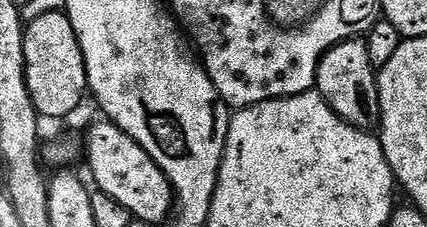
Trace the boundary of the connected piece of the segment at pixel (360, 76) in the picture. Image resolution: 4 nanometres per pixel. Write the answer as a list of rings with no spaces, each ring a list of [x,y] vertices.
[[[365,40],[342,41],[329,50],[318,65],[317,92],[321,93],[332,111],[357,129],[374,131],[381,126],[380,95],[378,94],[378,73],[368,55]]]

